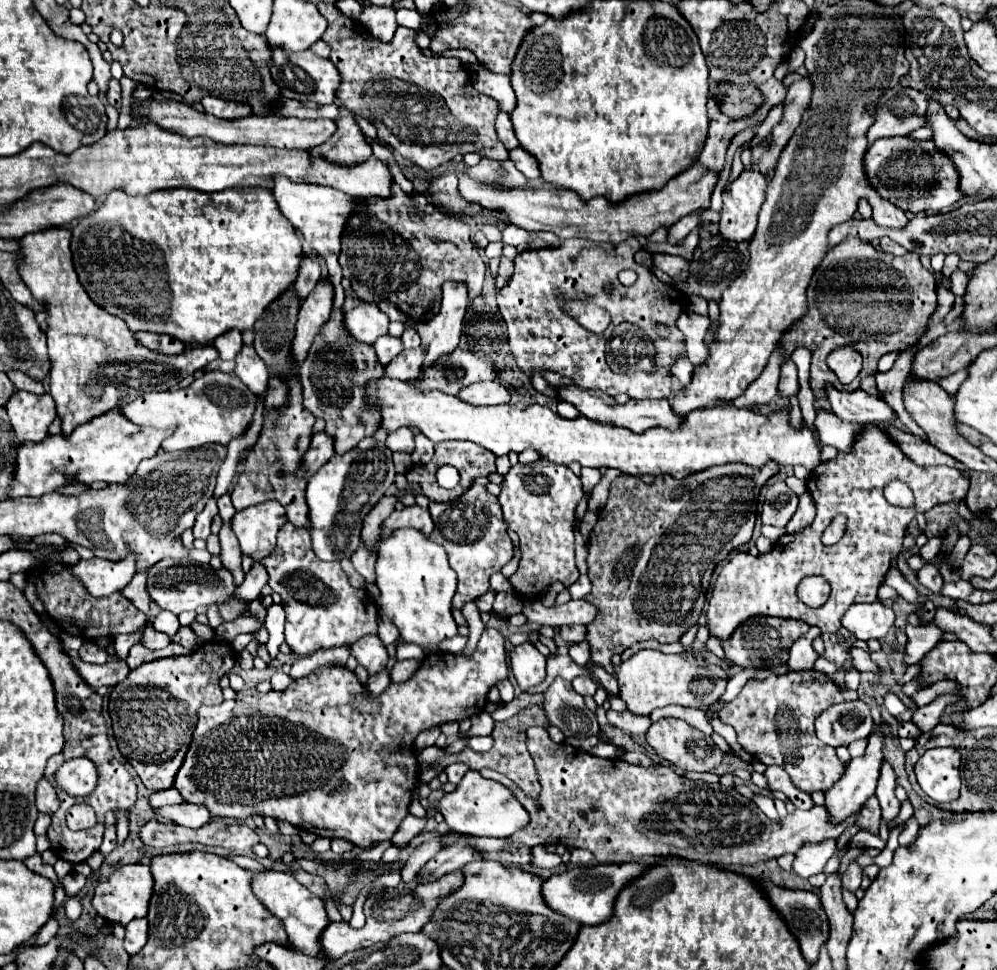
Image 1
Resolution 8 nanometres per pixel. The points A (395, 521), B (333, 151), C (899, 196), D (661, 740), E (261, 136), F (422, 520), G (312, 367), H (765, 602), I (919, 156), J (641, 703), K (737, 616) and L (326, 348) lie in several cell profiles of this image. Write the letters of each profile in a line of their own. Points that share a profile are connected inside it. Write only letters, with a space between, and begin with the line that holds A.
A F
B
C I
D
E
G L
H K
J

